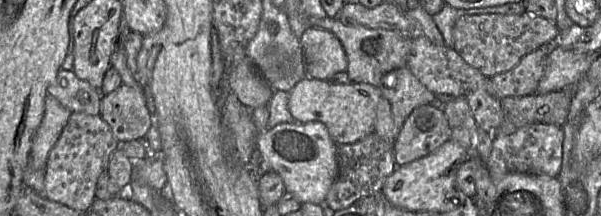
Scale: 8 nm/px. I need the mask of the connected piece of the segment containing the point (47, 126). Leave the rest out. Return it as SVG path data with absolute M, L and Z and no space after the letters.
M46 95L43 118L36 130L30 152L34 169L45 171L49 153L71 115L72 113L55 97Z

